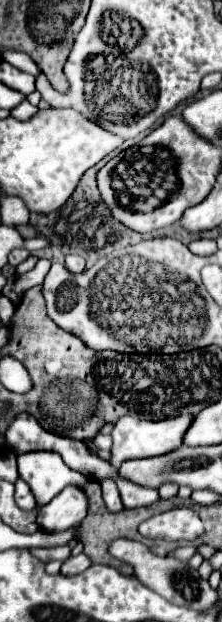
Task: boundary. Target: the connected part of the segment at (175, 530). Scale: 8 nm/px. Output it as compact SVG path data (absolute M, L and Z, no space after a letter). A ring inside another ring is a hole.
M177 507L149 517L139 525L139 533L149 539L193 541L203 533L203 521L189 507Z

